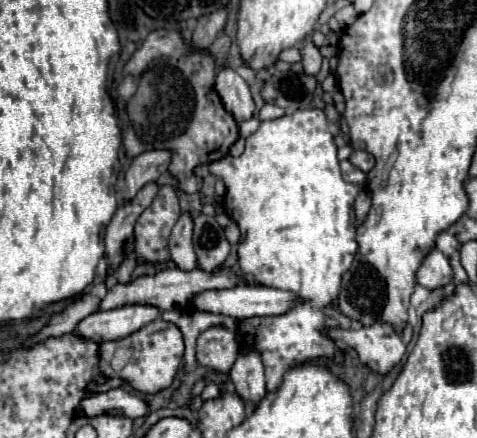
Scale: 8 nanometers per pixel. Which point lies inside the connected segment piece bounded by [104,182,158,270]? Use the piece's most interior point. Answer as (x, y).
(119, 237)

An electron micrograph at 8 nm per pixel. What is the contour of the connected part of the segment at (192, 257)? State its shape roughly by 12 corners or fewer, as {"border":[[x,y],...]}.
{"border":[[182,214],[168,240],[182,270],[196,268],[192,218]]}

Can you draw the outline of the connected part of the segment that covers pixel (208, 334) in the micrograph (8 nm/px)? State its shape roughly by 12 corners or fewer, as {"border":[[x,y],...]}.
{"border":[[210,326],[198,336],[196,360],[230,372],[238,356],[234,332]]}

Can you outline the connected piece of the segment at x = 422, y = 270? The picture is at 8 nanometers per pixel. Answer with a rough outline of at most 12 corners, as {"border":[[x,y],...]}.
{"border":[[432,248],[416,272],[428,290],[448,284],[452,268],[438,248]]}

